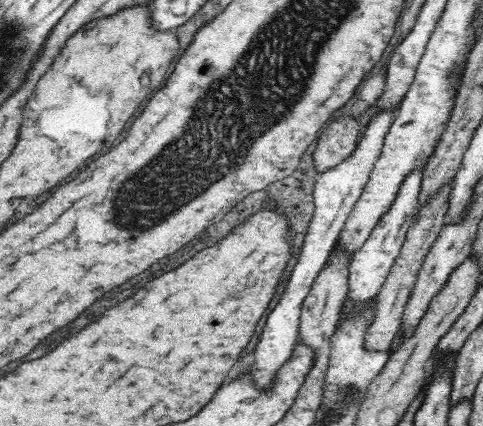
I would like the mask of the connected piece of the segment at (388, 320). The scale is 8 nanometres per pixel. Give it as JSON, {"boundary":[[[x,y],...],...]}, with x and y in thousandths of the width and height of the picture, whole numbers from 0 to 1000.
{"boundary":[[[942,413],[936,415],[936,423],[923,425],[905,448],[899,448],[880,469],[880,477],[867,481],[853,526],[839,549],[832,582],[783,685],[783,718],[774,732],[774,751],[762,765],[762,779],[754,784],[758,786],[754,810],[762,819],[774,824],[803,822],[818,779],[828,772],[836,723],[849,704],[857,671],[861,671],[870,627],[878,620],[878,606],[905,561],[911,538],[921,528],[919,512],[932,493],[932,451],[940,446],[940,423]]]}

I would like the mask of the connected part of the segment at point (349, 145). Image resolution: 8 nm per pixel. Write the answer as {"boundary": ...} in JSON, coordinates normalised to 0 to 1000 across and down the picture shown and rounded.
{"boundary":[[[725,270],[700,275],[671,296],[648,357],[658,401],[704,385],[737,347],[745,305],[745,282]]]}

